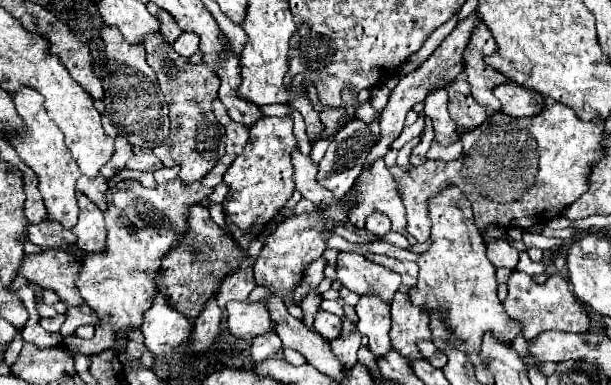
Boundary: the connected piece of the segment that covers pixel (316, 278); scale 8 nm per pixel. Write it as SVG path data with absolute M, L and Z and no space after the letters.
M318 257L318 259L314 259L314 261L310 263L310 267L306 269L304 281L300 283L300 287L294 289L294 299L296 299L296 303L300 301L302 295L308 293L310 287L318 287L318 283L324 279L324 267L326 267L326 263L328 263L328 261L326 261L324 257Z

